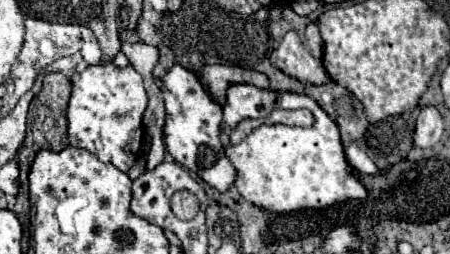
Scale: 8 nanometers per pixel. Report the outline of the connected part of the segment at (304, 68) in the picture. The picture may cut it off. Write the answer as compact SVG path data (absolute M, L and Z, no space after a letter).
M294 31L286 33L282 43L272 51L270 65L302 83L322 85L330 81L326 69L322 67L322 61L310 55L310 51L302 45L300 37Z

